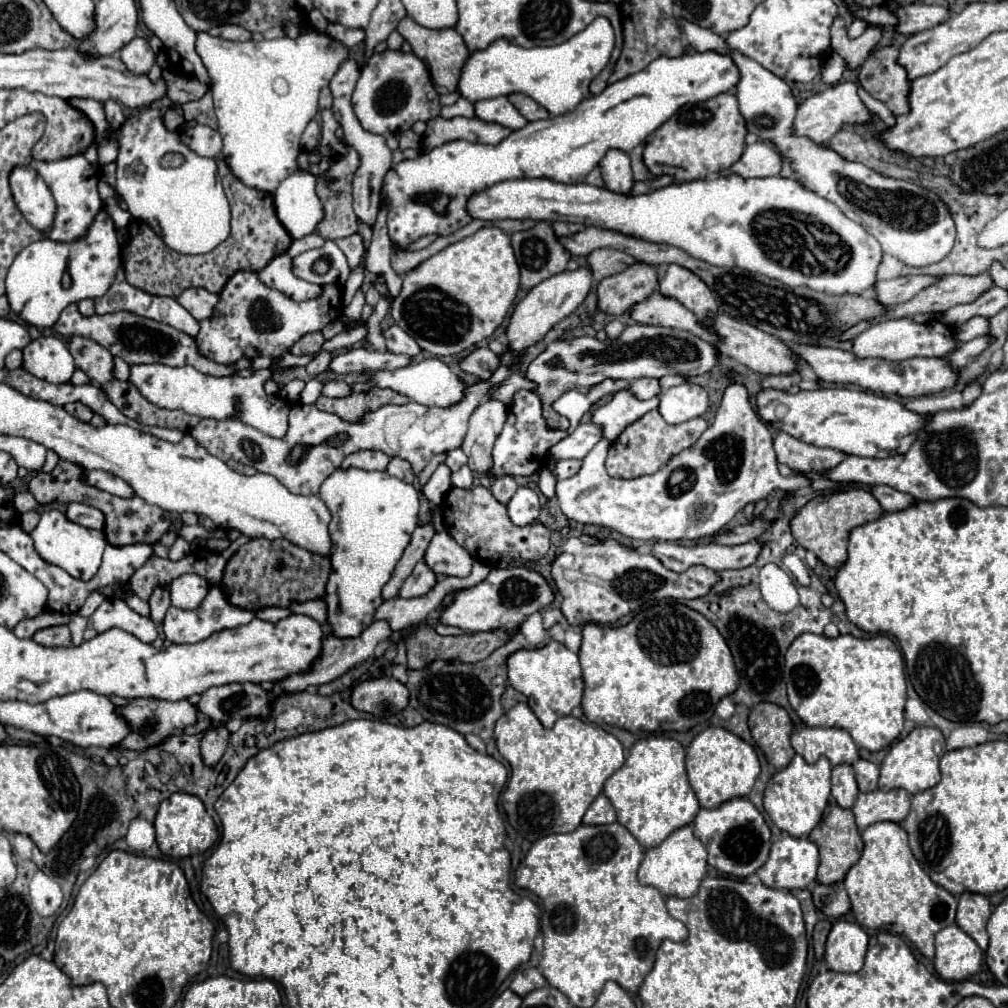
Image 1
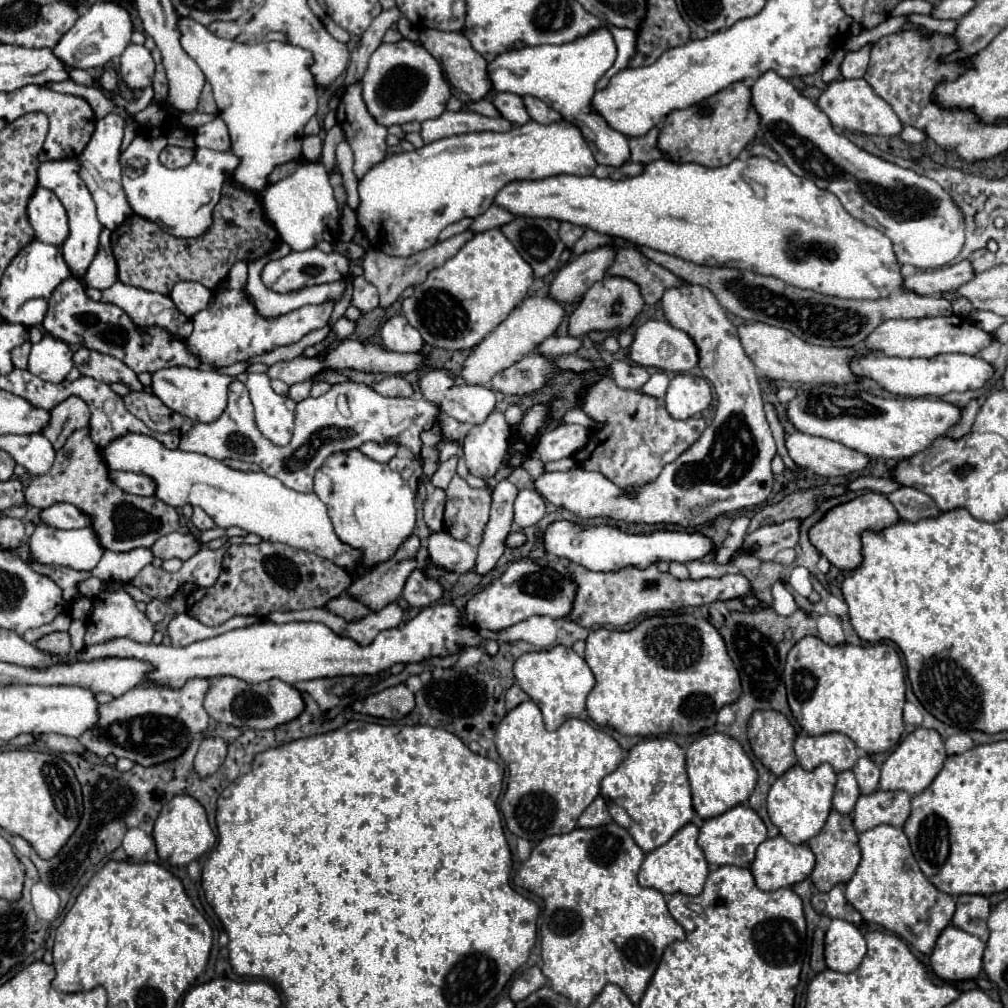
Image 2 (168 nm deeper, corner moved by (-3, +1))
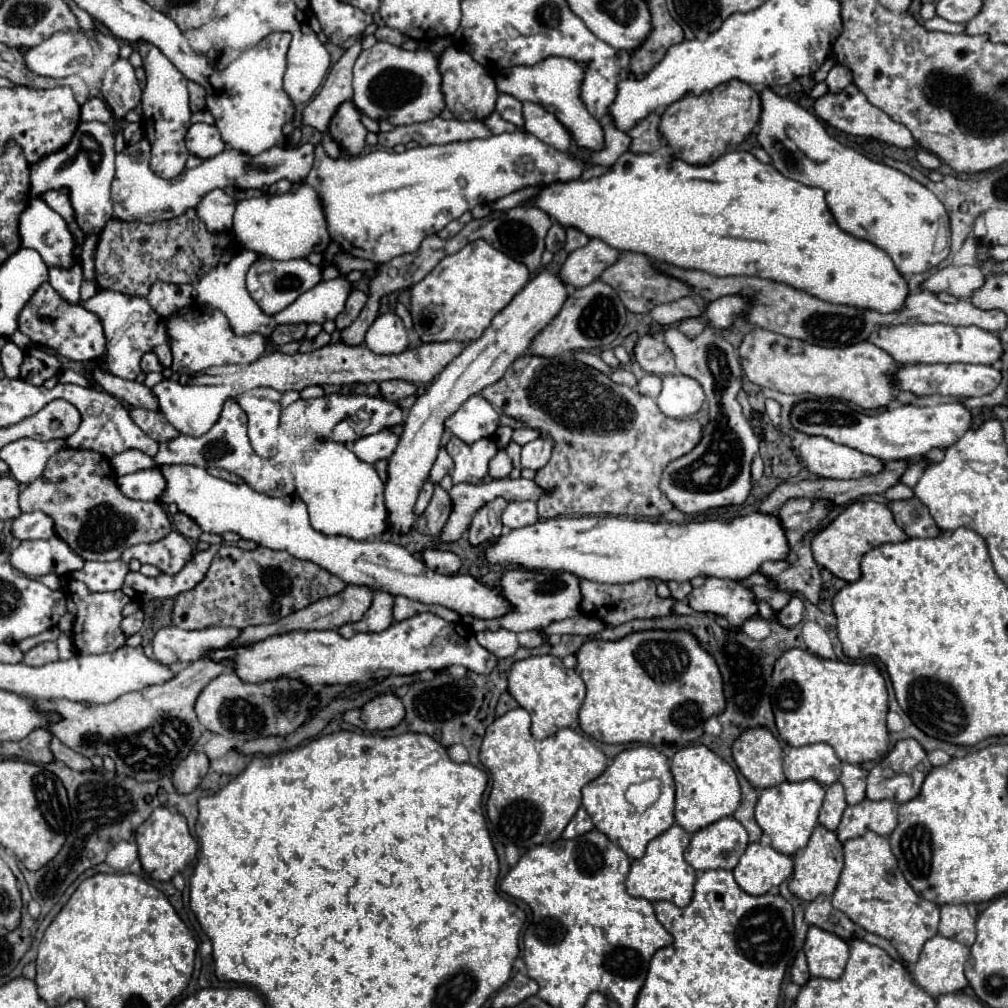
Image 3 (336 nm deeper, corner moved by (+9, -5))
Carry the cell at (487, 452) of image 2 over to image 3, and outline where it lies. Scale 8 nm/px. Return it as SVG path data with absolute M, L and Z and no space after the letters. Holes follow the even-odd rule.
M452 437L446 451L454 459L452 481L478 483L488 475L488 463L498 453L498 445L492 439L480 439L474 445L466 445L458 437Z

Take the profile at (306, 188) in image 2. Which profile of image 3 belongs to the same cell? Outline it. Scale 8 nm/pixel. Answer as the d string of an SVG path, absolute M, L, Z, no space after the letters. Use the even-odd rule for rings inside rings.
M300 185L296 191L284 195L262 195L240 201L234 213L232 233L244 249L276 261L308 257L314 251L324 253L330 243L318 195L310 185Z

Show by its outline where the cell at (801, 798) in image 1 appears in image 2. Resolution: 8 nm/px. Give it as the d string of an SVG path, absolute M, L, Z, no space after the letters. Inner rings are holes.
M822 763L812 771L794 765L784 775L780 775L768 791L768 815L770 821L780 829L780 835L794 845L806 843L810 837L814 837L824 827L832 809L834 785L836 773L828 763Z

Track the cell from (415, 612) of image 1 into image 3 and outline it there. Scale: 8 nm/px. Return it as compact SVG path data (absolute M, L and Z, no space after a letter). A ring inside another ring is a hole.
M494 499L486 503L472 519L472 525L468 529L468 541L472 545L486 543L492 539L498 539L502 533L502 511L506 509L506 499Z

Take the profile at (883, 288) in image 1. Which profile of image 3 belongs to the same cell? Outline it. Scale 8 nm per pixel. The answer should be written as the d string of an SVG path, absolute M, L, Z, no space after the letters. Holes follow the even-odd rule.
M948 265L948 267L940 269L938 273L934 273L930 279L926 279L922 287L928 291L934 291L934 293L946 291L958 299L964 299L964 297L972 297L972 293L984 285L984 279L986 279L986 275L976 265L974 267Z

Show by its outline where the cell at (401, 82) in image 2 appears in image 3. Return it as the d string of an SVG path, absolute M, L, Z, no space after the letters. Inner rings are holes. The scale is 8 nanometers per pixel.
M378 41L374 47L364 49L354 63L354 105L370 119L386 119L392 125L410 125L434 119L446 107L438 65L440 59L430 51L406 51Z

